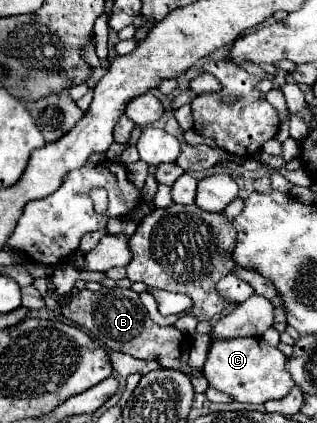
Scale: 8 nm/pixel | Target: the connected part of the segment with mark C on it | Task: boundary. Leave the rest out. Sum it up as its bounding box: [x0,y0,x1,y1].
[203,338,295,404]

